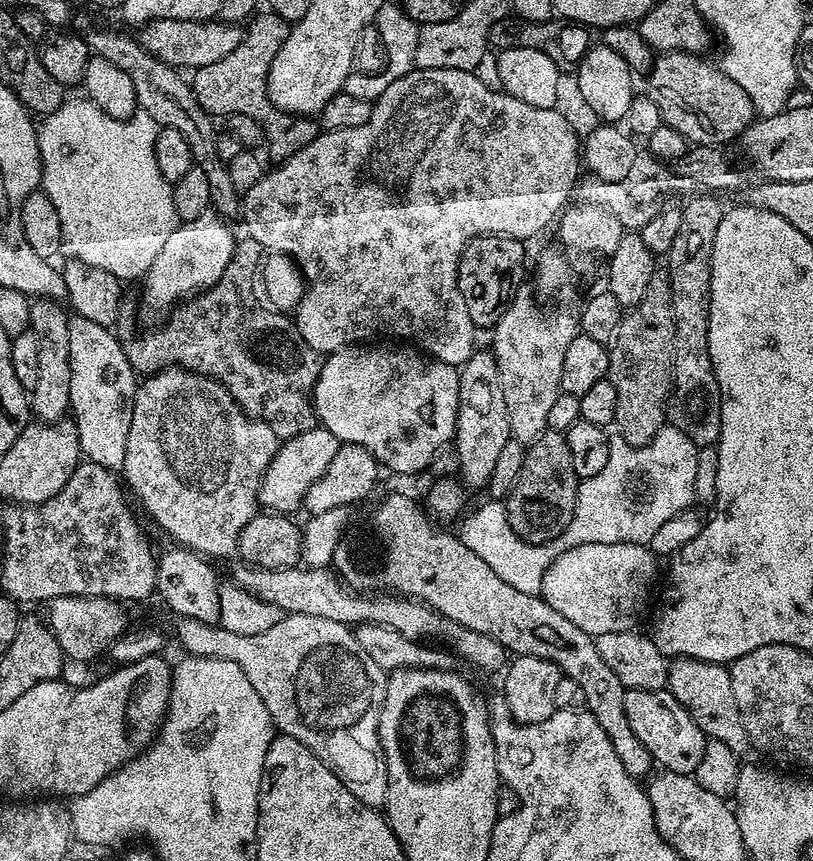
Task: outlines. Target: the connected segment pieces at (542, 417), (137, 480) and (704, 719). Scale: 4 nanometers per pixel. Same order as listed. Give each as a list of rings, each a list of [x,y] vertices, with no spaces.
[[[517,292],[512,305],[491,329],[490,351],[498,366],[502,394],[506,397],[506,414],[510,418],[512,439],[529,445],[548,428],[554,398],[561,394],[562,361],[566,346],[578,335],[578,316],[573,312],[543,312],[526,294]]]
[[[164,368],[162,371],[151,373],[147,378],[139,381],[132,407],[132,417],[130,418],[130,434],[126,438],[126,458],[122,469],[122,480],[130,492],[130,487],[132,487],[133,493],[131,492],[131,495],[133,497],[136,495],[140,499],[141,506],[152,515],[153,522],[162,531],[169,532],[176,539],[173,541],[177,545],[191,548],[193,552],[198,552],[205,558],[228,556],[231,552],[233,555],[238,549],[238,538],[242,534],[246,522],[250,522],[250,518],[254,518],[258,514],[260,483],[266,474],[268,464],[274,458],[277,447],[278,437],[274,434],[274,430],[270,430],[270,426],[266,422],[254,420],[251,416],[247,416],[238,406],[238,402],[234,402],[234,398],[226,390],[226,386],[222,386],[209,376],[188,372],[185,368]]]
[[[676,658],[668,665],[668,687],[674,698],[694,718],[708,740],[722,742],[722,746],[730,746],[738,757],[747,757],[750,751],[749,738],[743,728],[742,714],[734,700],[734,691],[731,685],[731,674],[723,664],[711,664],[701,660],[685,660]]]

